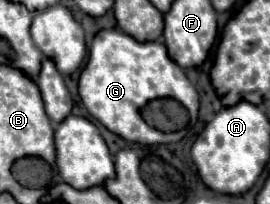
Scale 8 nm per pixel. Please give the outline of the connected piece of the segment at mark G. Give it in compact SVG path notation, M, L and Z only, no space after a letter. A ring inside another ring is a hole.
M102 29L96 33L90 45L88 63L80 73L78 91L88 113L94 119L98 119L108 131L124 137L126 141L142 145L167 145L173 141L178 142L188 133L186 130L178 131L188 125L188 113L193 125L198 120L199 95L190 85L184 71L168 57L164 43L162 41L140 43L120 29ZM160 97L172 97L172 99L160 99ZM156 129L176 131L176 134L163 133Z

